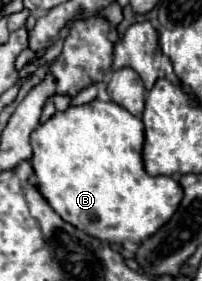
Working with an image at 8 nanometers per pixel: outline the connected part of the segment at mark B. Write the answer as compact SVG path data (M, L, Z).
M96 98L88 104L70 106L64 112L56 112L32 132L32 168L38 178L38 190L42 192L44 200L78 230L112 244L122 244L124 240L140 244L170 220L182 200L182 188L174 178L146 174L142 164L142 144L142 120L112 100L102 102Z

